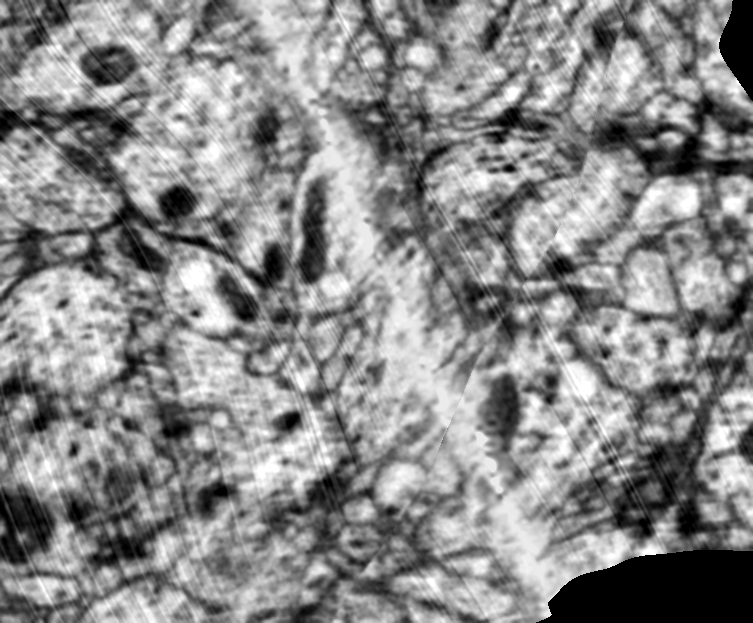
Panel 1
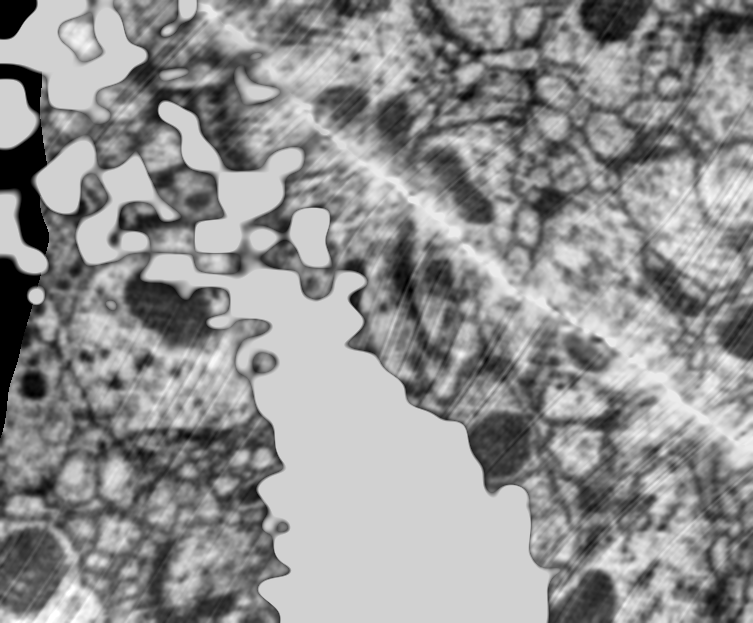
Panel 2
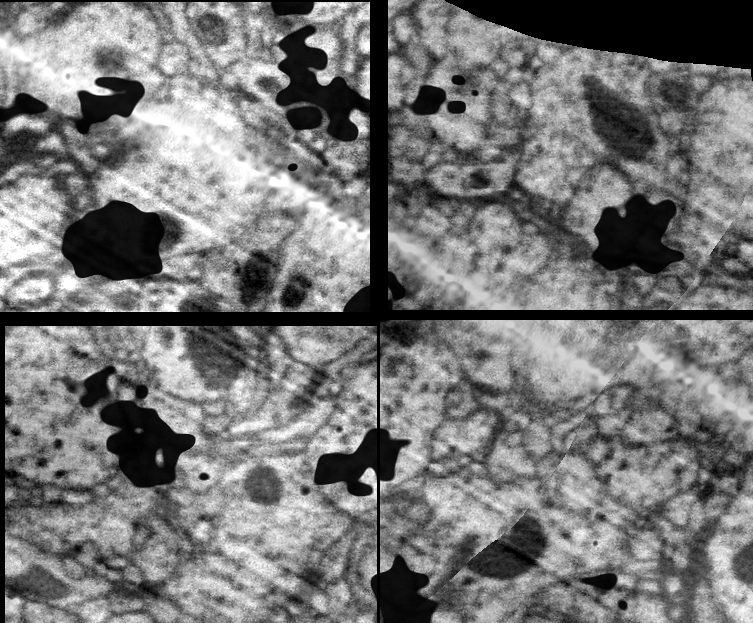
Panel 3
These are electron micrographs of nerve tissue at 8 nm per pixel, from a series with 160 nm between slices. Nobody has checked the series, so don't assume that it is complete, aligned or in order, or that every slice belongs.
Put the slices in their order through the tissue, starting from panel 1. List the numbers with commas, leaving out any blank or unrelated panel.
1, 3, 2

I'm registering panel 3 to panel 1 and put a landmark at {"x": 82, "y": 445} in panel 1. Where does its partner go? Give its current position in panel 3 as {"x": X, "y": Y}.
{"x": 82, "y": 512}

